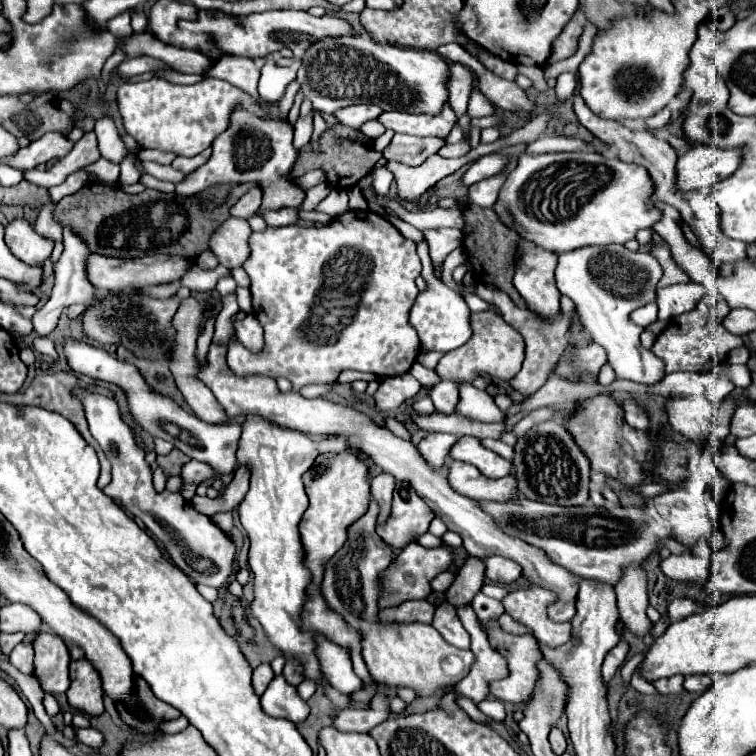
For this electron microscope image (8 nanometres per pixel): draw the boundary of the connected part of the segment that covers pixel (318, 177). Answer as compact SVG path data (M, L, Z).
M320 169L310 171L310 173L302 175L302 177L298 177L298 183L300 183L304 189L310 189L310 187L314 187L314 185L322 183L322 181L326 181L326 175L324 175Z

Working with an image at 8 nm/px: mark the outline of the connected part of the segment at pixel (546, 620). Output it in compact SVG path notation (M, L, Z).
M542 587L510 591L504 599L504 611L532 631L538 643L556 649L572 639L572 623L556 623L548 617L548 605L556 601L556 593Z

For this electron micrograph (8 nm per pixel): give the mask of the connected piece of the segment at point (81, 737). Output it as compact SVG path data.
M74 728L76 739L78 739L80 743L88 745L90 749L100 749L100 745L102 745L102 733L98 733L96 729Z

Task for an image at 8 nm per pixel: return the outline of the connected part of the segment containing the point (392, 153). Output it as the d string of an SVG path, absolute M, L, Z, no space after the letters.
M394 135L392 143L384 149L382 155L386 161L398 161L410 167L418 167L444 145L446 145L446 139L440 139L440 137Z

